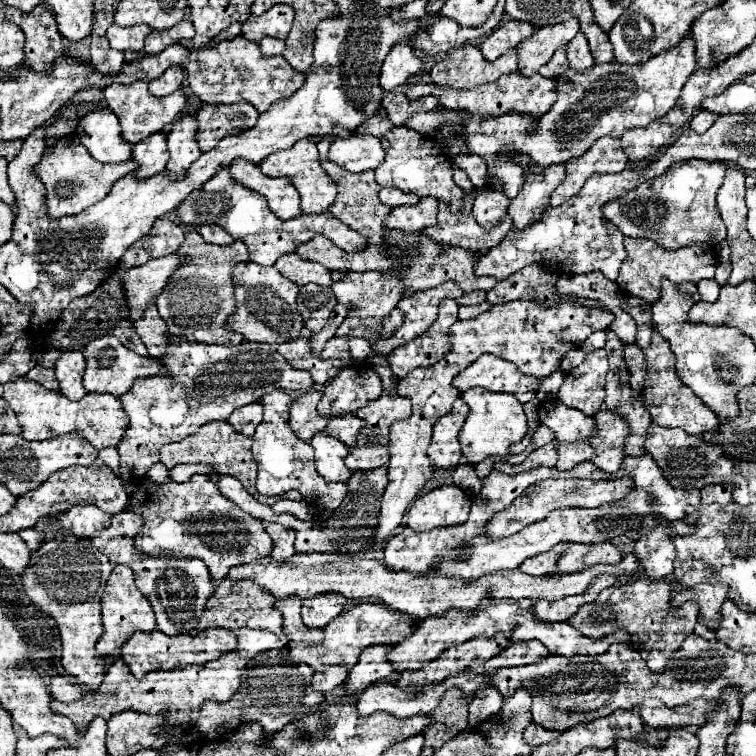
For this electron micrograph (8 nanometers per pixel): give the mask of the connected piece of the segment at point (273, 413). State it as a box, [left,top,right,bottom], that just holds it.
[252,391,346,509]

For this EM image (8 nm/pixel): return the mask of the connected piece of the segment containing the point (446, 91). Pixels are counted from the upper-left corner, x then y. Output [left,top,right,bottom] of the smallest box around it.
[406,73,556,121]

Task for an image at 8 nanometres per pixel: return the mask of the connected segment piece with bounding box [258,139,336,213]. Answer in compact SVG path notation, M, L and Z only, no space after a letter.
M302 139L292 149L276 151L274 155L266 157L266 161L262 161L258 167L268 177L282 177L282 175L290 177L290 181L300 193L300 199L302 199L300 205L304 213L326 213L336 199L336 183L330 179L330 175L326 175L326 171L318 163L318 149L316 149L316 141L312 139Z

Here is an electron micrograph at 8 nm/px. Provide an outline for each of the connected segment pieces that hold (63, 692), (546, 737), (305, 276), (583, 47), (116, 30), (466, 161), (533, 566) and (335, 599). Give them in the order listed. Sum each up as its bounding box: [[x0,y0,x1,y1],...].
[[50,677,82,703],[524,723,558,749],[276,253,332,287],[566,33,594,71],[106,25,152,51],[456,155,486,187],[520,549,558,575],[302,593,346,629]]

